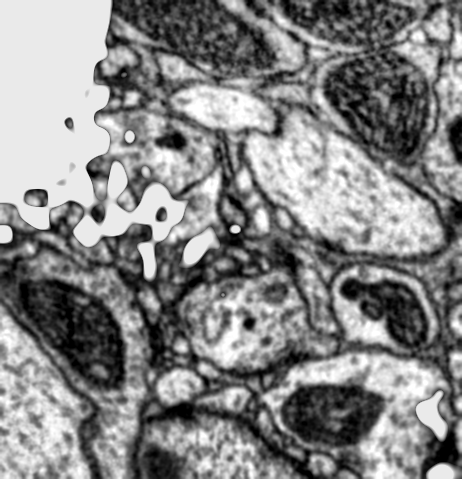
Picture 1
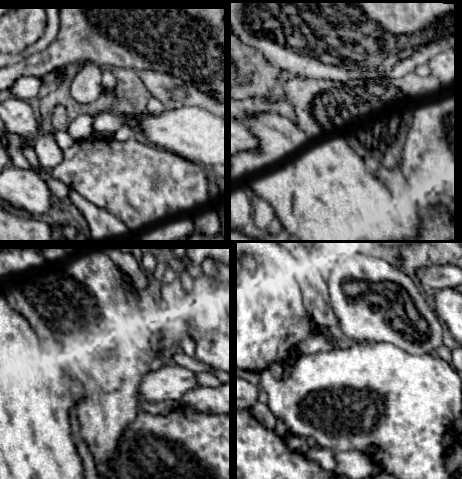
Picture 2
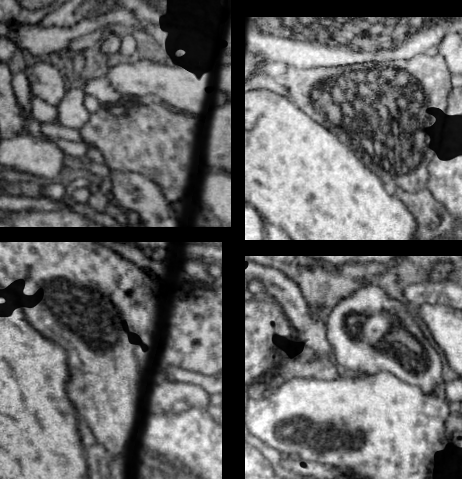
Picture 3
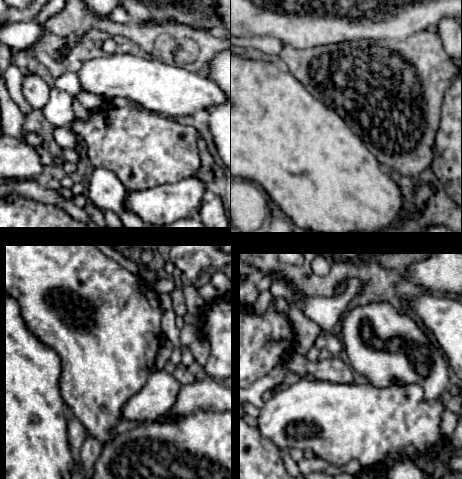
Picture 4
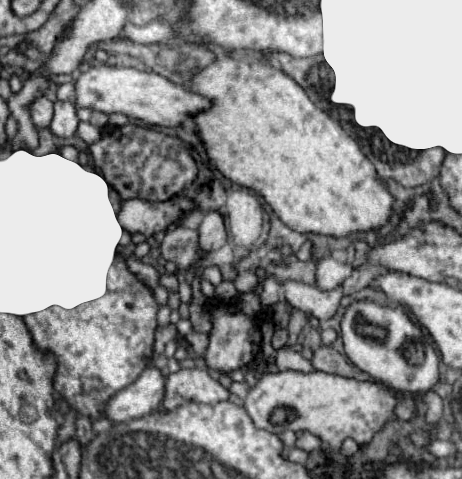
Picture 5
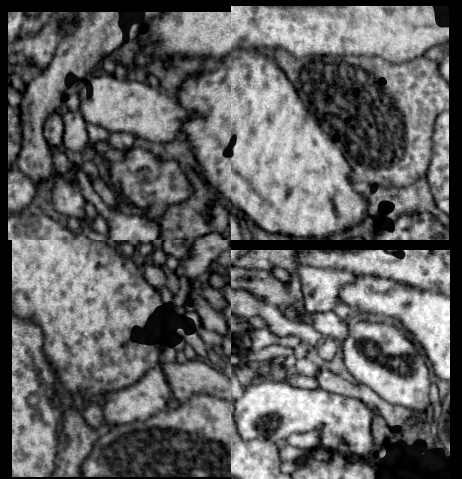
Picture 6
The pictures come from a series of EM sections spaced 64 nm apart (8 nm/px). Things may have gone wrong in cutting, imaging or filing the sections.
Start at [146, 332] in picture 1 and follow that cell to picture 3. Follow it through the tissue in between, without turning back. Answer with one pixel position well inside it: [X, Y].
[115, 320]

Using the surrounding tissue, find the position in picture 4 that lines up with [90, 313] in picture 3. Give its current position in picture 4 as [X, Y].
[82, 315]

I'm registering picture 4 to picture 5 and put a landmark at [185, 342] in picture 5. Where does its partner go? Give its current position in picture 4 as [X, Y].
[191, 348]

